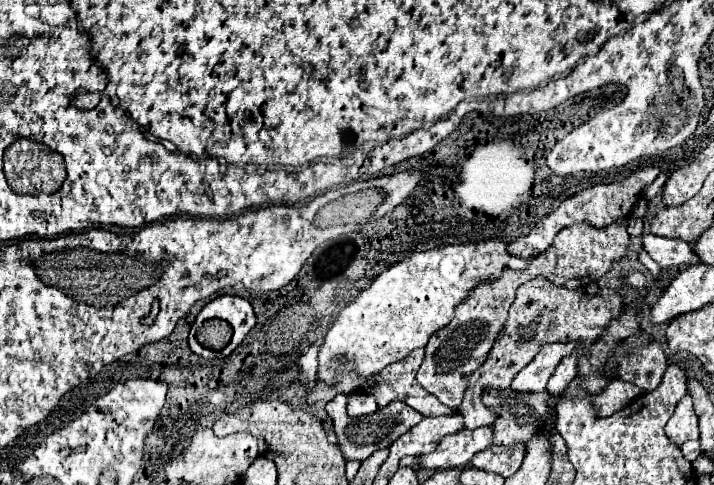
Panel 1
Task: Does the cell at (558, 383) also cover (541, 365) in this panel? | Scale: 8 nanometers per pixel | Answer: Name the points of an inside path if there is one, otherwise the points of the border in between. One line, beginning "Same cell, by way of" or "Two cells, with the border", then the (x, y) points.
Two cells, with the border (547, 391), (547, 385), (549, 384), (550, 378), (554, 375), (556, 368), (564, 361), (564, 358), (574, 355), (575, 353), (577, 353), (578, 350)

